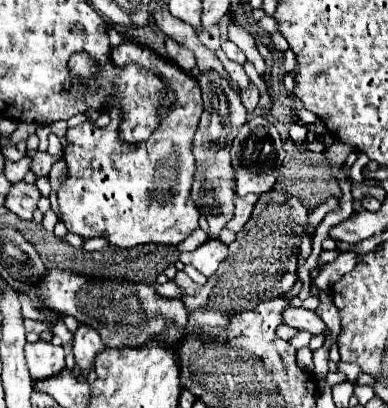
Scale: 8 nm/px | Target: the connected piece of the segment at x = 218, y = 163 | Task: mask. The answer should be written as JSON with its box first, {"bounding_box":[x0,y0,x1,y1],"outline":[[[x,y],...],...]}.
{"bounding_box":[191,72,247,238],"outline":[[[199,72],[197,82],[203,94],[205,110],[193,138],[195,178],[191,188],[191,200],[209,222],[209,238],[217,238],[225,224],[231,220],[235,208],[237,194],[235,168],[231,164],[231,144],[241,126],[247,122],[247,110],[241,104],[239,92],[235,92],[235,88],[231,88],[229,80],[223,80],[223,76],[215,76],[215,72],[211,72],[211,76],[207,76],[207,72]]]}

